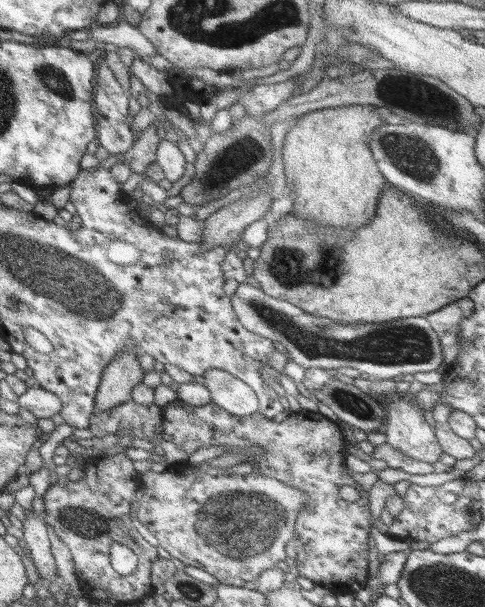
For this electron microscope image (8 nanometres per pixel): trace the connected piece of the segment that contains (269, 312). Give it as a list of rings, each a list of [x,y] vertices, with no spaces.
[[[247,282],[239,283],[230,297],[235,316],[245,330],[272,340],[304,369],[329,370],[350,366],[358,368],[364,380],[374,382],[437,370],[444,361],[438,334],[425,316],[371,324],[343,324],[307,314],[290,302],[267,296]]]

